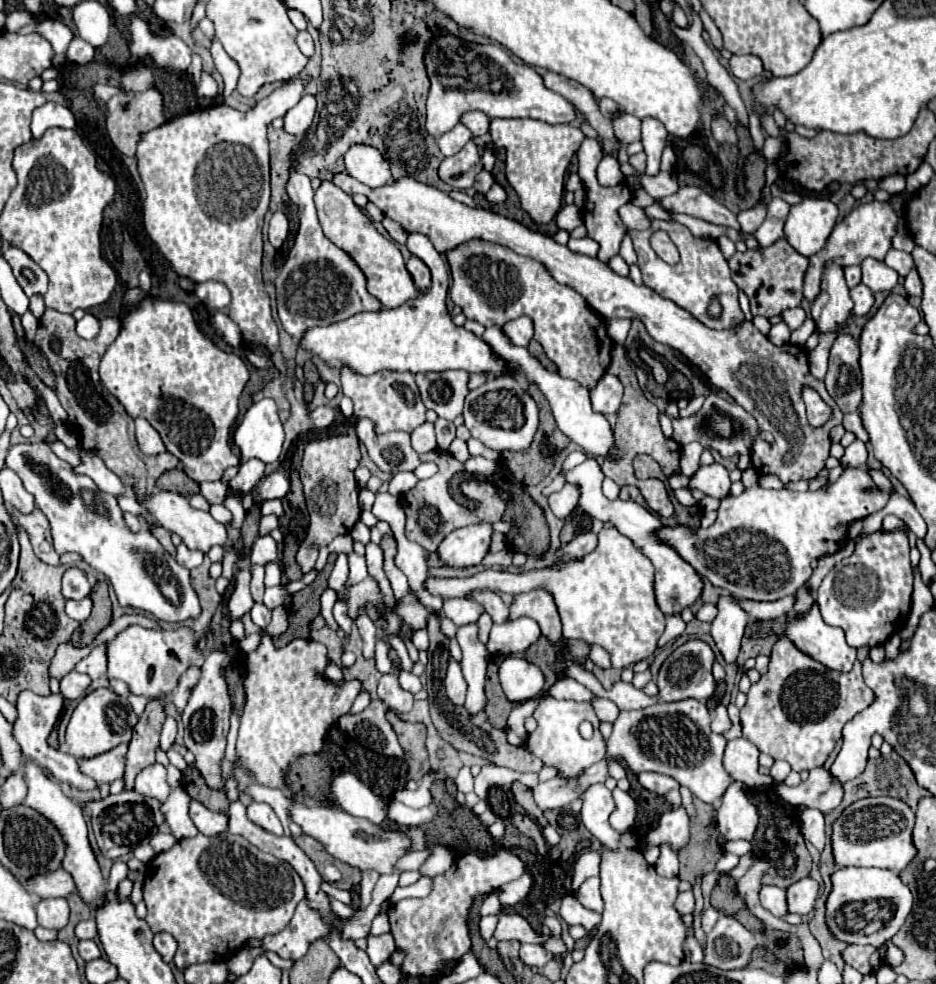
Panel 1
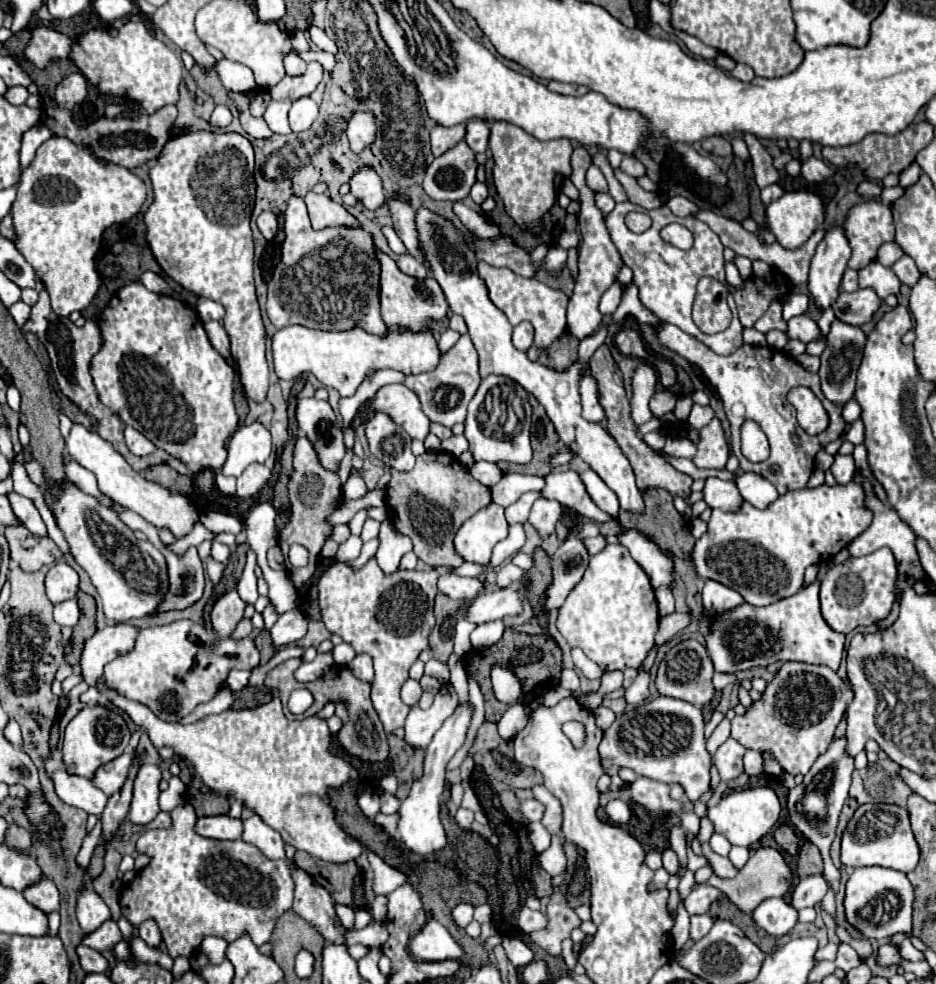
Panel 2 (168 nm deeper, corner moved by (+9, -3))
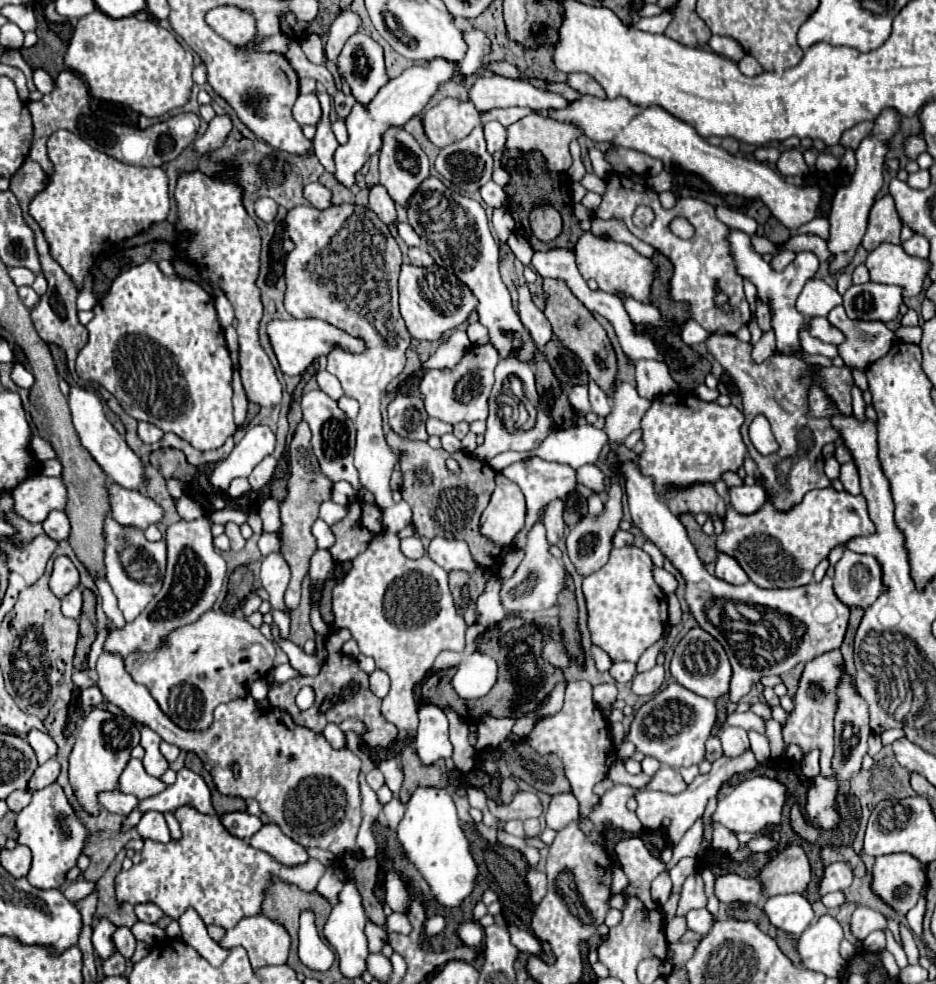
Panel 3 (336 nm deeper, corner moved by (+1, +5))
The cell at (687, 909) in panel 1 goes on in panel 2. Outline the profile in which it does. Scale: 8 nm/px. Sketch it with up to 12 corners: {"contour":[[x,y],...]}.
{"contour":[[710,885],[692,889],[684,907],[690,915],[708,913],[724,893]]}

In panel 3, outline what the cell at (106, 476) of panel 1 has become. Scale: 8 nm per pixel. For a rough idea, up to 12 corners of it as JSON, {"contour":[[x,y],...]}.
{"contour":[[204,517],[172,523],[160,593],[106,653],[158,649],[214,605],[226,563]]}

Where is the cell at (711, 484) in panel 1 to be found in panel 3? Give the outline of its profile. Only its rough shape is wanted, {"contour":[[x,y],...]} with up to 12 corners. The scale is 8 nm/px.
{"contour":[[758,485],[728,487],[738,513],[756,513],[768,499]]}

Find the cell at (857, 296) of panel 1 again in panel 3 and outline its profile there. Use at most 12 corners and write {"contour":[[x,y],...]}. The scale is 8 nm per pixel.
{"contour":[[868,281],[842,299],[850,319],[886,323],[902,289]]}

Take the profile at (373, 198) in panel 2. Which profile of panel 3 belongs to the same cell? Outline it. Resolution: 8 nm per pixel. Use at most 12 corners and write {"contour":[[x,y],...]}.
{"contour":[[380,183],[370,187],[368,207],[386,225],[396,221],[396,207]]}

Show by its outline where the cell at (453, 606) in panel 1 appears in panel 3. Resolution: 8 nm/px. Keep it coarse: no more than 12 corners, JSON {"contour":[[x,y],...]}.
{"contour":[[546,529],[528,533],[526,557],[502,583],[510,613],[556,605],[566,569],[548,553]]}

